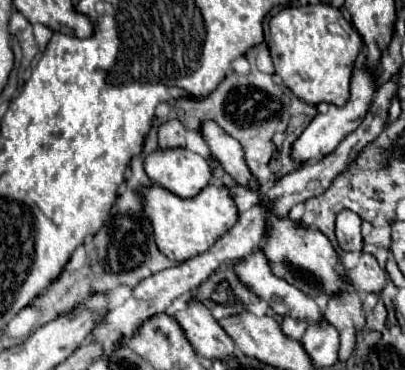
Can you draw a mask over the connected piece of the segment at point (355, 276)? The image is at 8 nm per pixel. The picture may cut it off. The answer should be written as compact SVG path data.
M361 253L361 259L357 267L349 271L349 277L355 291L359 293L381 293L381 289L387 283L385 271L379 267L377 259L369 253Z

